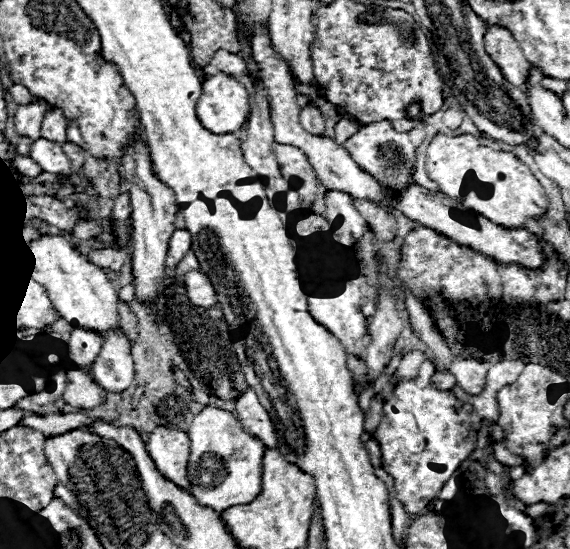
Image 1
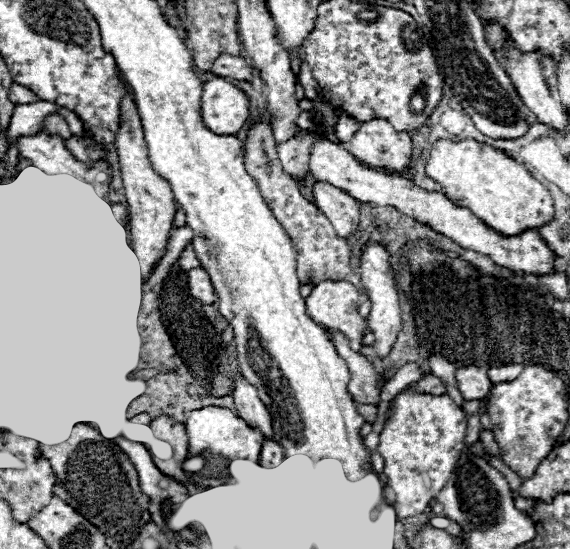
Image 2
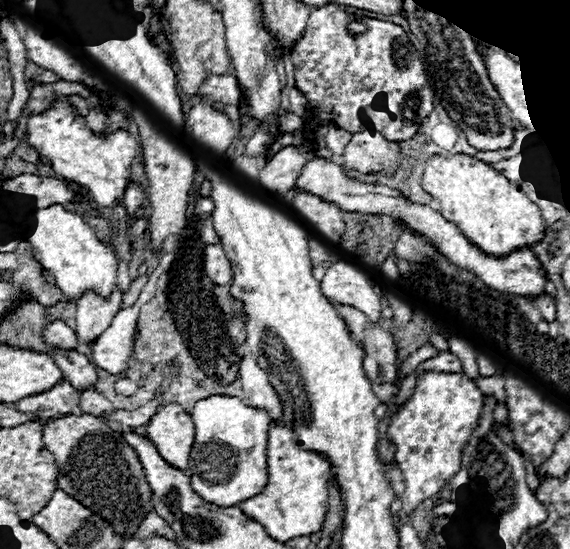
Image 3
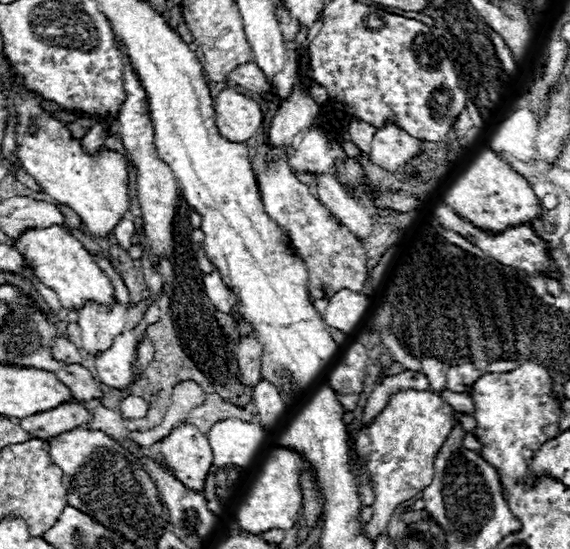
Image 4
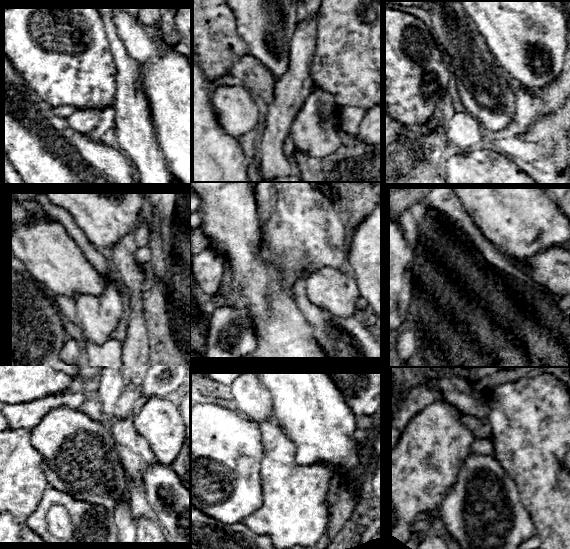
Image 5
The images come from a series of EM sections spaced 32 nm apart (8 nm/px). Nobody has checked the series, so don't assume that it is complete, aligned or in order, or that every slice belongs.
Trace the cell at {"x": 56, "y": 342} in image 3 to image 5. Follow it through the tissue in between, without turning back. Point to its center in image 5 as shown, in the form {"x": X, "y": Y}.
{"x": 70, "y": 352}

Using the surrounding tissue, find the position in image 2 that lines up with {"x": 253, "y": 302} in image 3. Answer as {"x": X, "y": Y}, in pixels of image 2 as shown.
{"x": 241, "y": 318}

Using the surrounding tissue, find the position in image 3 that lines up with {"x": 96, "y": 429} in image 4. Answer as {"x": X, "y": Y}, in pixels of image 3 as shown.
{"x": 87, "y": 411}

